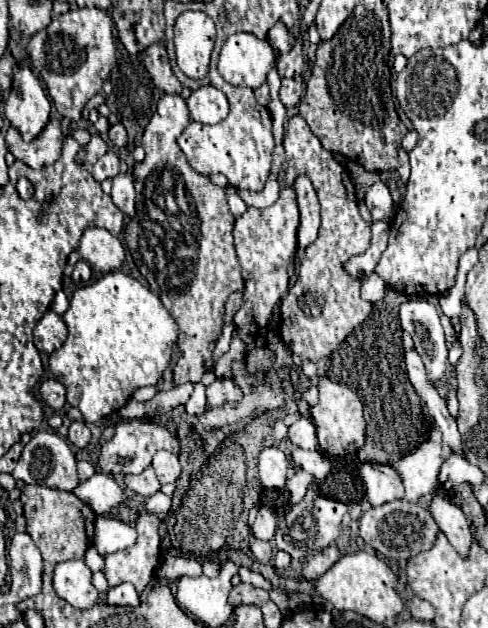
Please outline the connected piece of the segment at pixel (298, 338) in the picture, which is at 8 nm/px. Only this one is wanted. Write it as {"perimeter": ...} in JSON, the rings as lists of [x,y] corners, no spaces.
{"perimeter":[[[293,116],[287,122],[283,146],[287,154],[286,184],[292,186],[299,172],[311,178],[321,202],[321,228],[317,240],[307,246],[301,256],[299,278],[295,286],[281,300],[281,336],[287,348],[293,354],[299,354],[303,362],[317,362],[331,356],[331,352],[339,348],[347,334],[351,334],[353,328],[357,328],[371,312],[371,302],[363,300],[359,294],[365,276],[351,278],[345,270],[347,258],[363,254],[363,250],[371,246],[371,224],[365,222],[359,214],[355,188],[347,170],[337,160],[333,160],[331,152],[321,146],[301,116]]]}

